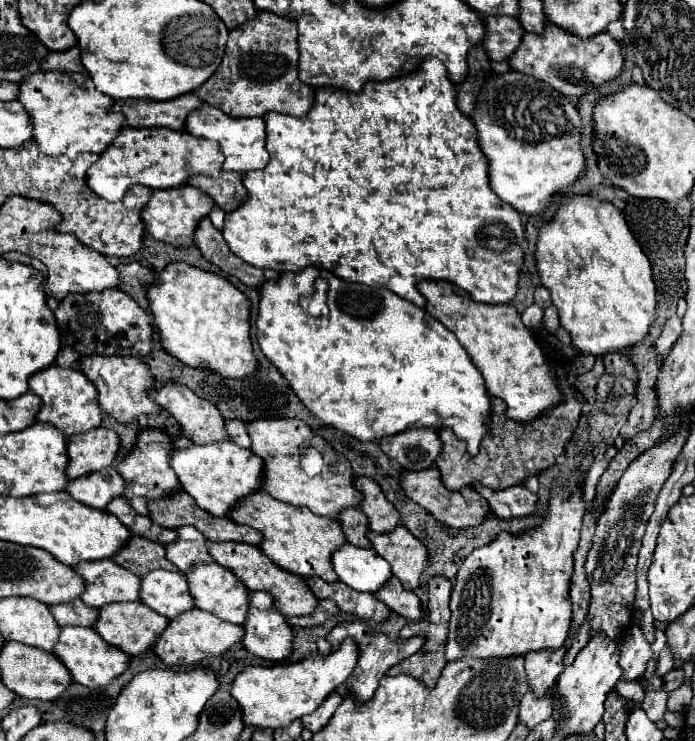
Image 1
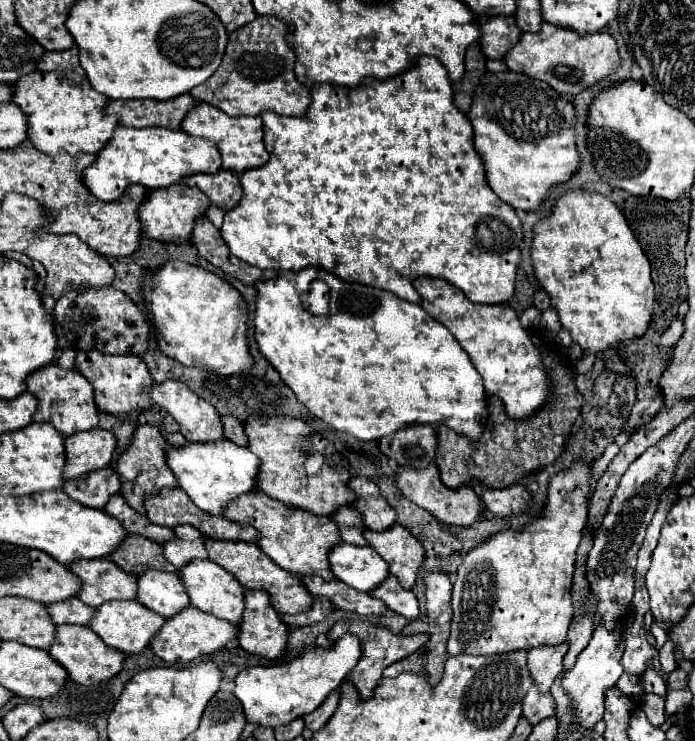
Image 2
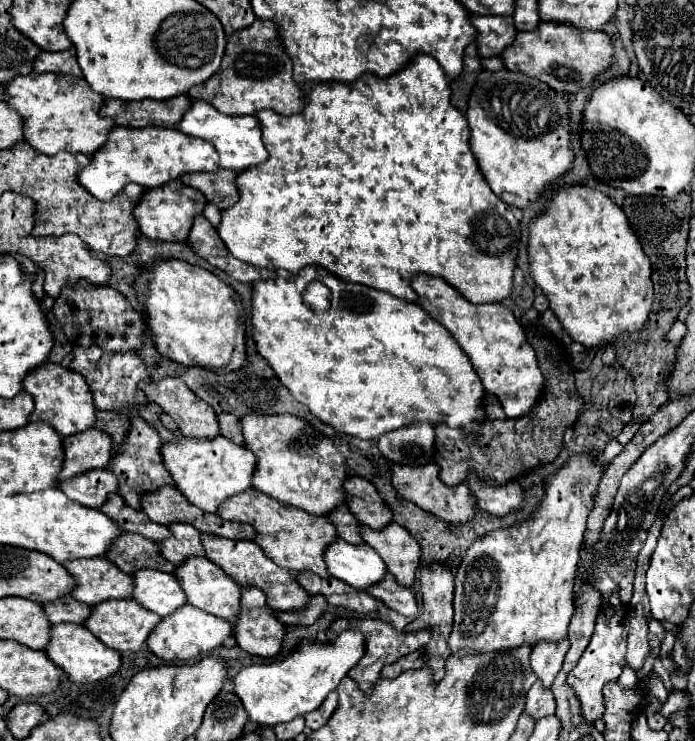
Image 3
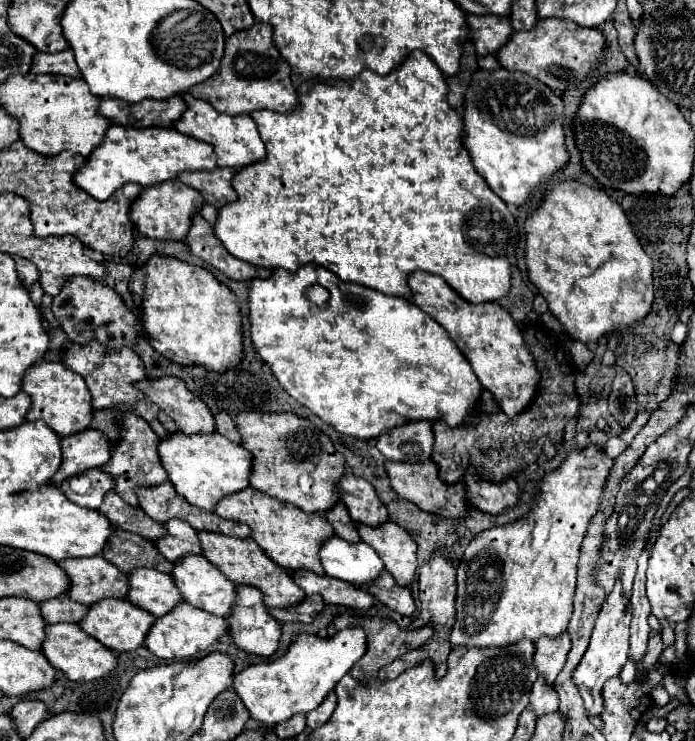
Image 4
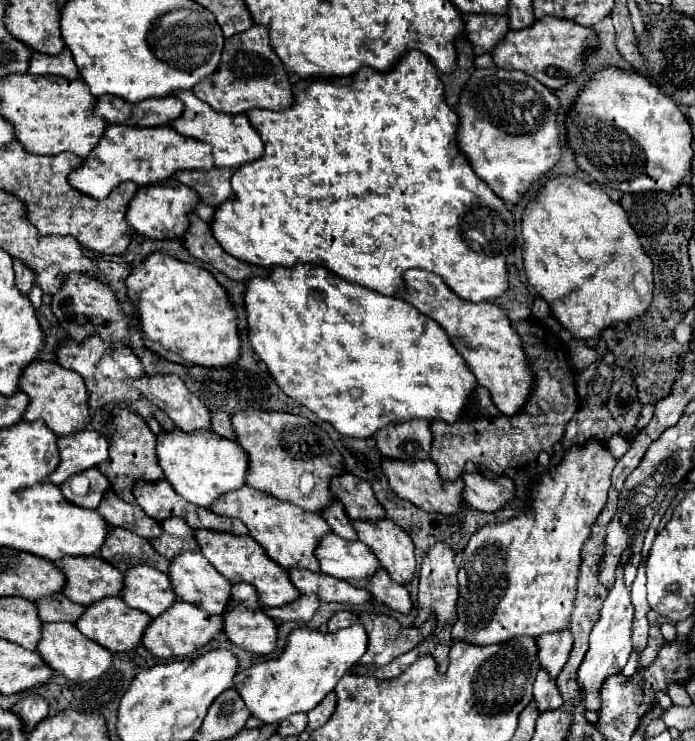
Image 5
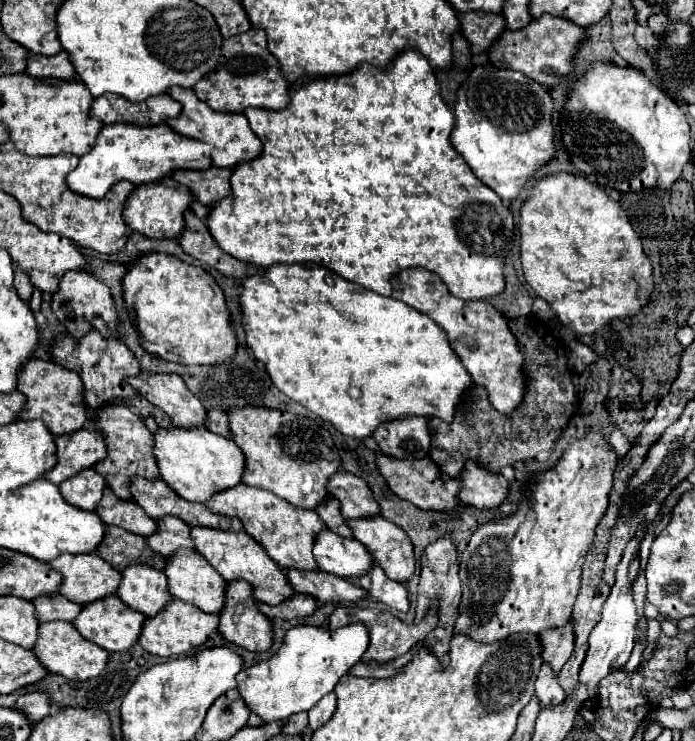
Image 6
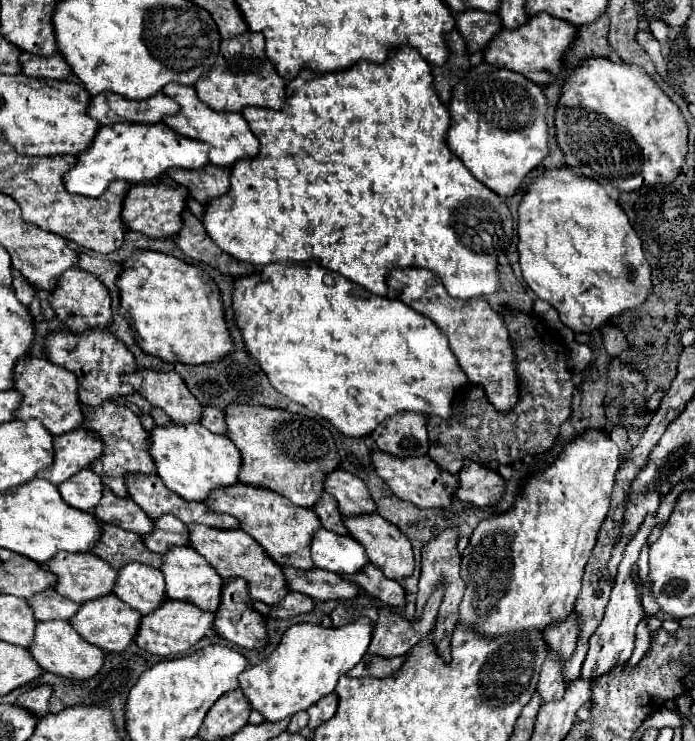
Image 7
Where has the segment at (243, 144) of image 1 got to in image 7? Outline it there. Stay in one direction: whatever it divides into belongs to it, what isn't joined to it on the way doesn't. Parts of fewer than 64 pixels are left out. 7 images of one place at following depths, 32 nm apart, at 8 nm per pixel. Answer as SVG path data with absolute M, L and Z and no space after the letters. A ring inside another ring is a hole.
M168 84L168 88L164 88L166 96L172 96L172 100L176 100L180 104L180 112L176 116L168 116L164 120L166 126L170 126L174 132L178 132L180 136L186 138L194 138L194 140L202 140L208 142L212 146L208 158L210 164L216 166L224 166L230 168L236 164L236 160L240 158L248 158L248 156L256 156L260 152L260 142L258 138L252 134L252 130L246 124L246 118L242 114L232 114L232 112L216 112L212 110L208 104L204 104L194 88L180 88L180 84Z

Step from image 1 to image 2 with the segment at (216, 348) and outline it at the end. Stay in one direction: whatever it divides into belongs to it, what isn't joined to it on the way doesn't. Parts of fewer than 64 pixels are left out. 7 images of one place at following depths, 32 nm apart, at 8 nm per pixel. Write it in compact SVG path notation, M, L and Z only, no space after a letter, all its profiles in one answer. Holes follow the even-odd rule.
M166 262L150 276L146 302L160 350L184 366L206 368L220 376L246 374L254 366L248 346L248 304L220 276L186 262Z

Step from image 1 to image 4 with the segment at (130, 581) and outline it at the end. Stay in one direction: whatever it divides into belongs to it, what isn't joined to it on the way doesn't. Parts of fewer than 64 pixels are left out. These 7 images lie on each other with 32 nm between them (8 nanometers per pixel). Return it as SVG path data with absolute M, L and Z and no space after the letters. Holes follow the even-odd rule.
M102 556L62 560L60 566L72 580L68 596L80 604L92 606L102 598L126 598L130 584L128 576Z

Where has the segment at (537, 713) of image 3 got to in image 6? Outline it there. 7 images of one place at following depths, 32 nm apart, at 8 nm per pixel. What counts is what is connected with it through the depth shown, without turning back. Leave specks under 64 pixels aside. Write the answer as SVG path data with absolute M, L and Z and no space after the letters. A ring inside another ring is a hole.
M542 664L542 670L536 678L536 698L540 700L540 706L556 706L564 700L564 692L560 692L560 684L556 680L556 674L548 664Z

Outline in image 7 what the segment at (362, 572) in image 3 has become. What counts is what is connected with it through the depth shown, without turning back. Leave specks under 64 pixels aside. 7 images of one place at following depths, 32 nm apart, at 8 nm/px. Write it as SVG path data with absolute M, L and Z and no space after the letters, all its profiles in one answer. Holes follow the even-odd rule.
M326 528L314 532L312 560L316 568L334 574L358 574L370 564L366 550L350 536L338 536Z

